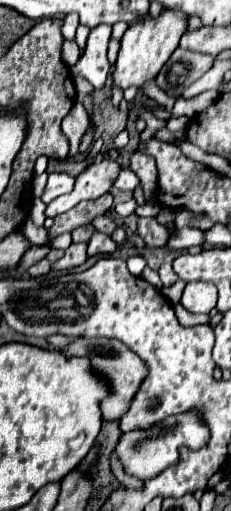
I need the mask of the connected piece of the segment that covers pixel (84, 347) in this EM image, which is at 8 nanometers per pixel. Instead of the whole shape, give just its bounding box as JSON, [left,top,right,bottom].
[60,338,148,422]

